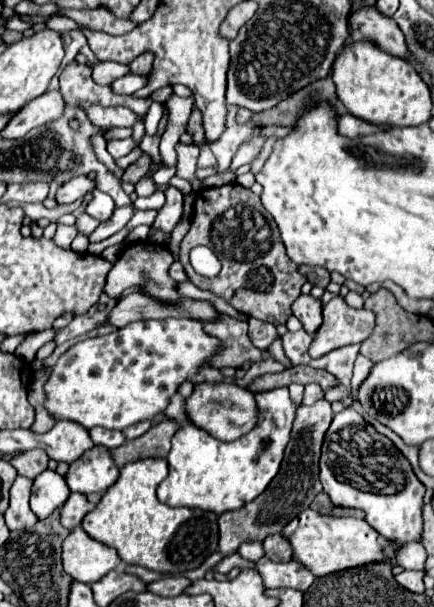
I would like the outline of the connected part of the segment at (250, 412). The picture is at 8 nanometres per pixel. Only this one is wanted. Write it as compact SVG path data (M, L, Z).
M226 382L196 384L194 394L186 400L186 412L198 428L210 432L214 438L222 442L232 442L244 436L258 422L258 408L256 408L254 394L248 392L248 388L240 388L236 384L226 384Z

